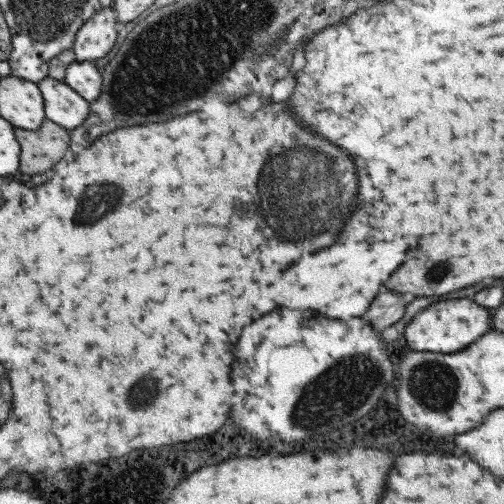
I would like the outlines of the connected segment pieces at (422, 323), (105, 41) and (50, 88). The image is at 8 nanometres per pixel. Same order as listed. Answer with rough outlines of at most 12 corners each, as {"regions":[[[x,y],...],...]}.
{"regions":[[[470,297],[432,303],[406,326],[411,350],[460,352],[492,330]],[[102,8],[76,32],[76,61],[104,58],[116,44],[117,13]],[[65,83],[37,85],[46,119],[71,131],[90,116],[90,103]]]}

